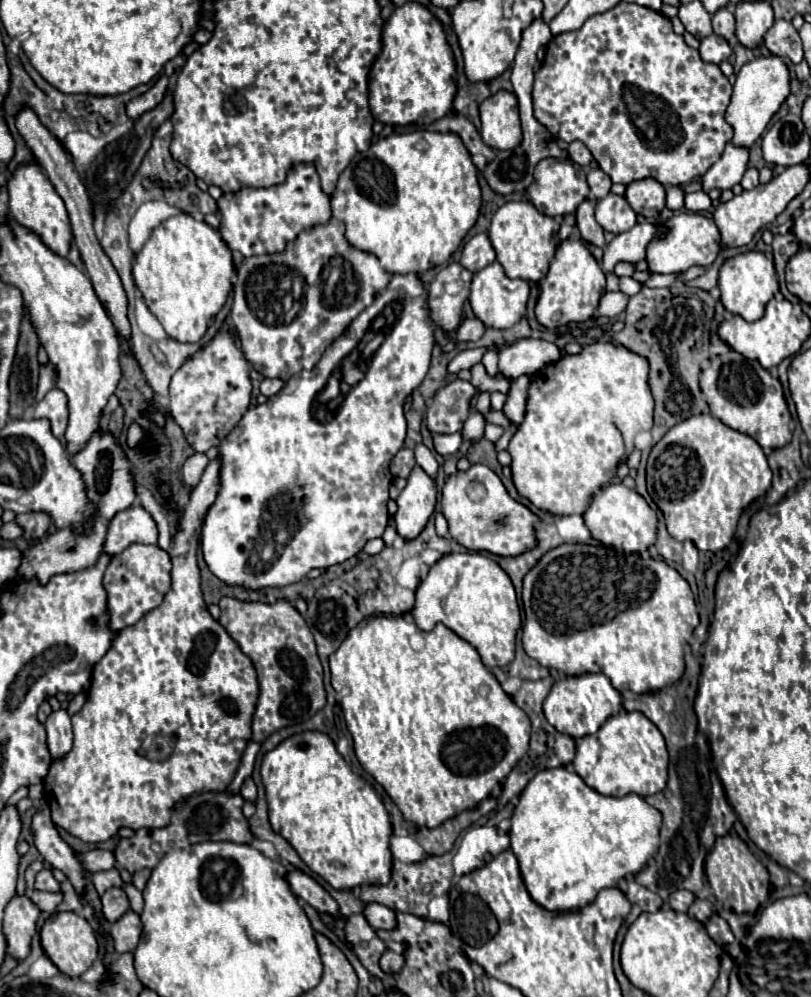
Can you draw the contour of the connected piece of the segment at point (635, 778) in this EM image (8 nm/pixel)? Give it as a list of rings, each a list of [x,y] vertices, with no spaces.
[[[621,710],[601,726],[593,736],[585,736],[577,744],[577,756],[573,760],[575,772],[587,786],[605,796],[627,796],[631,792],[649,796],[661,792],[667,784],[669,754],[659,728],[641,712]]]

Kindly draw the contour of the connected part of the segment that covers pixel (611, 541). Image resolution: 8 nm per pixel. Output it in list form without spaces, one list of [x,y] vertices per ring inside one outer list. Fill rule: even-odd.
[[[607,484],[603,486],[591,500],[589,508],[583,514],[583,520],[591,532],[591,536],[605,546],[615,546],[625,552],[643,552],[655,542],[657,532],[657,514],[645,502],[641,494],[623,486],[623,484]]]

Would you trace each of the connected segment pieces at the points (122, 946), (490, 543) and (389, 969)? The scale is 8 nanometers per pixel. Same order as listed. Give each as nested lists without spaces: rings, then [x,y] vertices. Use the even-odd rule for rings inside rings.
[[[127,910],[115,924],[109,926],[115,952],[119,952],[119,954],[133,952],[139,944],[141,930],[143,930],[143,926],[141,926],[139,916],[133,910]]]
[[[475,464],[467,472],[457,472],[447,478],[441,496],[443,514],[449,522],[451,536],[465,548],[473,552],[491,552],[497,556],[521,554],[533,546],[533,524],[539,520],[527,506],[513,500],[499,476],[483,466]],[[475,494],[475,500],[469,498]]]
[[[385,950],[385,954],[381,956],[381,970],[385,974],[395,974],[395,972],[399,972],[403,968],[403,962],[405,960],[403,960],[401,954],[395,954],[391,950]]]

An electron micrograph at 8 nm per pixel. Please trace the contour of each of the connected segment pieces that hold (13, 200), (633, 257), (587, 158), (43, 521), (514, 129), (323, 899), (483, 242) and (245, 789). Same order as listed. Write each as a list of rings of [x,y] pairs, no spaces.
[[[39,164],[19,166],[15,170],[15,174],[11,176],[7,188],[9,188],[11,218],[17,224],[21,224],[21,226],[29,228],[31,232],[35,232],[49,250],[53,250],[59,256],[67,256],[69,248],[71,248],[71,240],[73,240],[69,216],[67,216],[67,210],[65,210],[65,204],[63,204],[61,196],[55,192],[53,184],[49,182],[49,178],[41,170],[41,166]]]
[[[635,224],[631,230],[617,234],[603,252],[601,266],[605,272],[611,272],[617,262],[629,262],[637,264],[639,260],[645,258],[645,248],[649,240],[665,234],[665,228],[657,224]]]
[[[579,140],[571,142],[569,148],[567,148],[567,152],[569,152],[569,158],[571,158],[575,164],[579,164],[579,166],[589,166],[589,162],[593,160],[589,148],[587,148],[583,142],[579,142]]]
[[[25,512],[25,514],[19,514],[15,522],[25,530],[23,538],[27,542],[31,542],[31,540],[37,542],[37,540],[45,538],[45,534],[49,532],[49,526],[51,526],[51,518],[45,512]]]
[[[505,90],[481,104],[481,136],[493,150],[513,150],[521,142],[517,96]]]
[[[293,870],[287,874],[289,886],[293,890],[295,896],[303,898],[309,906],[313,906],[319,914],[329,914],[335,920],[341,920],[341,912],[339,912],[339,904],[307,874],[303,874],[301,870]]]
[[[485,232],[475,234],[463,248],[463,256],[461,256],[461,264],[471,270],[477,272],[481,268],[485,268],[489,262],[495,260],[495,250],[493,244],[489,240],[489,236]]]
[[[245,778],[245,780],[243,780],[241,796],[243,796],[247,802],[255,802],[255,798],[257,798],[257,786],[255,786],[253,778]]]

